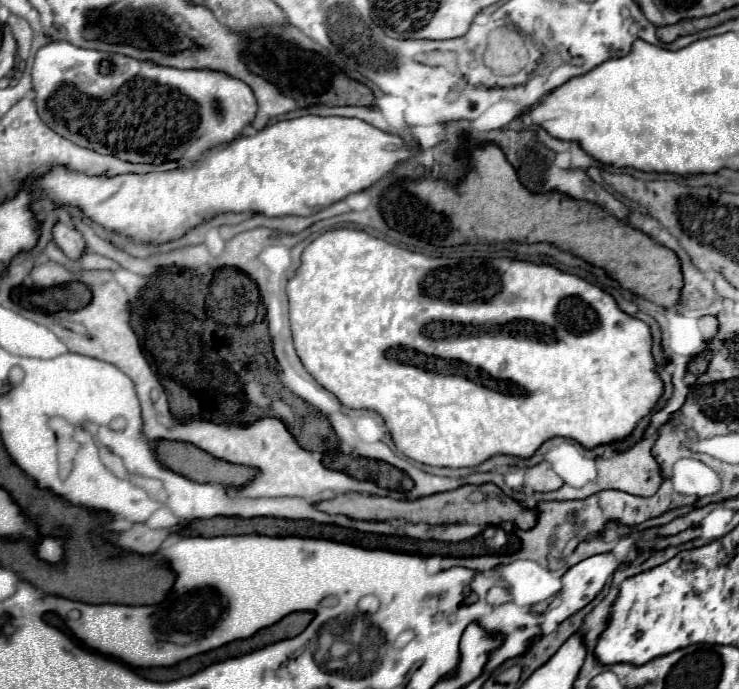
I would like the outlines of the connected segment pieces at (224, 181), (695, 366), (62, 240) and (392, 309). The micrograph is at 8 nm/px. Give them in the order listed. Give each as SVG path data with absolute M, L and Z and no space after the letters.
M305 115L291 121L279 121L275 125L269 125L251 137L237 137L233 143L225 147L209 151L207 155L197 159L191 167L157 171L147 175L117 175L117 177L89 177L89 175L79 175L75 171L67 171L65 167L53 167L37 183L47 199L55 199L55 203L81 207L87 217L91 217L105 229L119 231L123 235L133 237L135 241L165 243L181 237L187 229L223 211L235 211L235 213L255 211L267 217L313 215L345 199L347 195L371 187L373 183L389 175L399 163L411 159L419 151L421 151L419 145L411 145L399 135L385 133L359 119Z
M707 349L702 353L706 354L699 354L688 367L689 371L696 377L699 377L699 375L702 375L707 370L713 355L712 352Z
M57 221L53 225L53 241L61 247L61 251L71 257L71 259L77 259L83 251L85 251L85 241L83 241L83 235L75 229L75 227L69 227L61 221Z
M331 229L303 249L301 265L293 279L287 281L287 297L293 343L303 367L321 387L331 391L341 401L341 405L349 409L367 409L379 413L397 451L425 465L459 469L475 467L497 453L531 457L539 445L551 437L569 437L579 441L585 449L593 449L601 443L625 439L637 421L653 411L663 393L663 381L655 373L651 333L647 323L623 313L615 299L603 293L599 287L583 281L577 275L561 273L549 265L535 265L529 261L513 259L427 257L391 245L359 229Z

